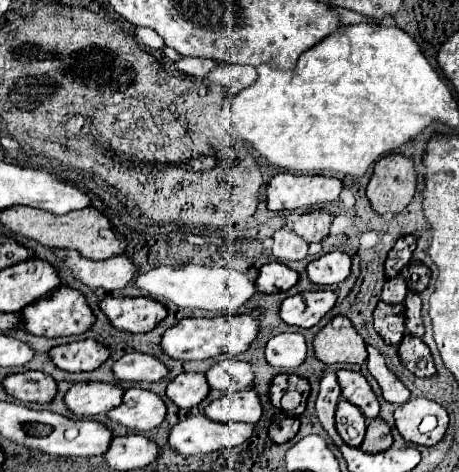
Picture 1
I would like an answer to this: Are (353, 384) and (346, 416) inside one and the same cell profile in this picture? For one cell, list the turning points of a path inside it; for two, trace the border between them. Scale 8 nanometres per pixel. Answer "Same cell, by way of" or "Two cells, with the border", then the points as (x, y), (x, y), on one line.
Two cells, with the border (342, 398), (349, 401), (349, 403), (355, 405), (355, 407), (358, 407), (360, 409), (360, 412), (366, 417), (367, 421)

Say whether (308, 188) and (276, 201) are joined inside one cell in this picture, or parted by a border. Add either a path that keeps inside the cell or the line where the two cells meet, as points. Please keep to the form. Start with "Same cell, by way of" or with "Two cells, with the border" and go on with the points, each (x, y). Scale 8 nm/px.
Same cell, by way of (283, 195)

